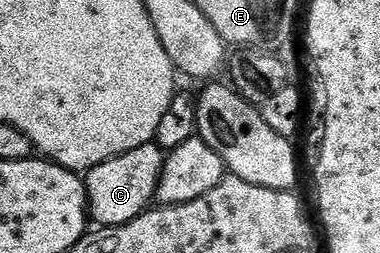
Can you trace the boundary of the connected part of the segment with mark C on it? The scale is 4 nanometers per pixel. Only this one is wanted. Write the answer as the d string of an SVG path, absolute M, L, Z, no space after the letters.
M152 143L137 147L125 155L117 155L105 163L97 163L97 167L86 170L83 186L87 192L87 212L90 220L99 227L124 225L152 208L163 174L164 160L164 150Z

